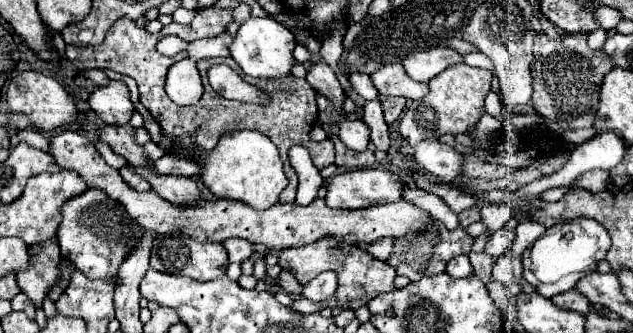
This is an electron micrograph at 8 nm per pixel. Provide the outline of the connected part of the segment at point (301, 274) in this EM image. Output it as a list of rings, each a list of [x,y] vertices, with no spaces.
[[[326,236],[322,240],[316,240],[314,244],[306,244],[306,246],[298,246],[298,248],[268,250],[268,254],[272,254],[272,252],[278,254],[280,268],[290,270],[300,284],[306,284],[308,280],[312,280],[320,272],[334,270],[338,274],[338,292],[336,292],[338,308],[348,306],[348,308],[356,310],[360,306],[366,306],[366,302],[372,300],[372,296],[376,296],[380,292],[394,290],[396,272],[388,262],[380,262],[378,258],[370,256],[366,250],[362,250],[354,244],[346,244],[342,240],[330,238],[330,236]]]

